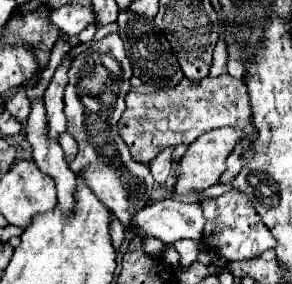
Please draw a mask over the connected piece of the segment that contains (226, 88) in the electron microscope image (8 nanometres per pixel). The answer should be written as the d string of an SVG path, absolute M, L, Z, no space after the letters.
M222 74L218 78L204 78L198 82L182 78L180 84L172 88L154 88L150 84L130 88L126 96L126 110L120 118L118 128L124 144L130 148L132 158L142 164L148 164L164 148L190 144L200 134L210 132L214 128L224 126L240 128L242 130L240 144L236 144L232 156L228 156L226 172L224 176L220 176L220 184L228 184L234 180L236 172L240 172L240 166L244 166L244 152L248 152L252 140L256 138L256 128L252 126L250 116L252 112L246 84L242 80L232 78L230 74Z

